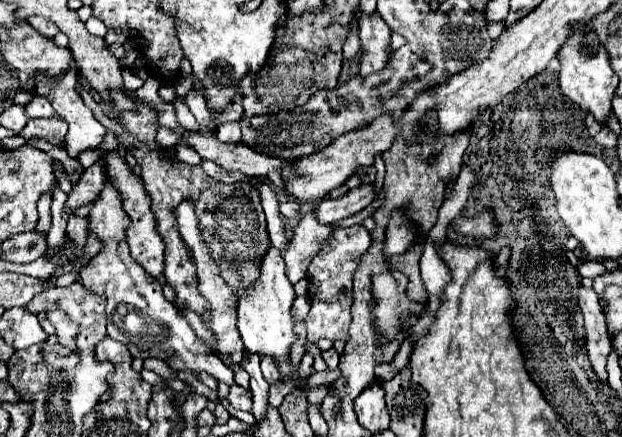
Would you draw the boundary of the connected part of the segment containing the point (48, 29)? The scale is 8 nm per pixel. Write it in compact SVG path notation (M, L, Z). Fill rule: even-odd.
M31 16L29 20L27 20L39 34L43 34L43 36L55 36L57 32L59 32L59 28L51 22L51 20L47 20L47 18L39 18L39 16Z

